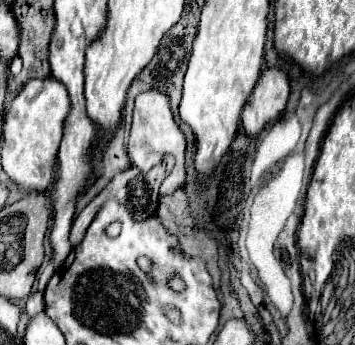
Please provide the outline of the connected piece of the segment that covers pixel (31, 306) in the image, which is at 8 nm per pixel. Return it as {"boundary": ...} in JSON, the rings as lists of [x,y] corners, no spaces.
{"boundary":[[[36,292],[36,294],[32,294],[32,296],[28,298],[28,302],[26,302],[26,312],[28,312],[30,318],[34,318],[34,316],[40,314],[42,310],[44,310],[44,294],[42,294],[42,292]]]}

